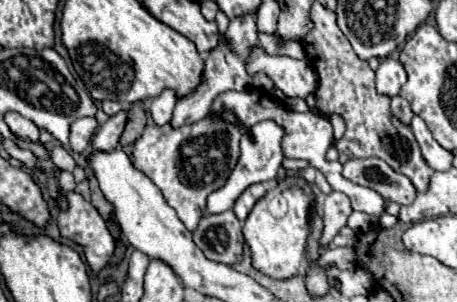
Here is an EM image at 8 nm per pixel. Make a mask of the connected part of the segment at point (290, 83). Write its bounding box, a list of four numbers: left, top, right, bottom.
[248,46,318,98]

